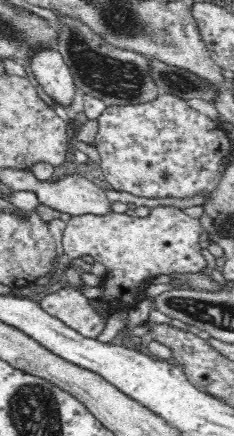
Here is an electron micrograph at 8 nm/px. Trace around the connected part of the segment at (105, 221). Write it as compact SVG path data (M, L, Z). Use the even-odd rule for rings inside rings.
M162 205L151 208L146 217L115 212L108 216L72 216L66 222L61 242L63 252L70 259L92 256L95 262L106 268L106 279L100 286L105 294L100 299L105 298L122 309L136 308L137 294L144 293L140 286L157 274L206 269L207 264L197 243L201 232L200 221L188 215L183 208Z

